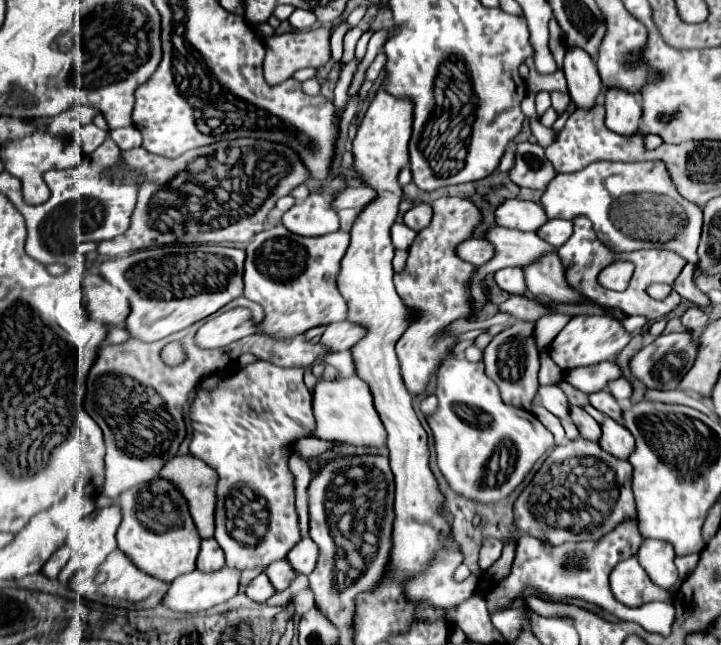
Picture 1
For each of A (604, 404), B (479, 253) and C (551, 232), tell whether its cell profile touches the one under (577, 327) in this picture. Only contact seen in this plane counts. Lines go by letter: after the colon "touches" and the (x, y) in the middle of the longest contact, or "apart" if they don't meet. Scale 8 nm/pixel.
A: apart
B: apart
C: apart

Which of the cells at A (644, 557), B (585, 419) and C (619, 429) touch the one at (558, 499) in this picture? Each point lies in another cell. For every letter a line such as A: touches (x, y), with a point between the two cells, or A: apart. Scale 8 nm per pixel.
A: apart
B: touches (589, 439)
C: touches (610, 453)

